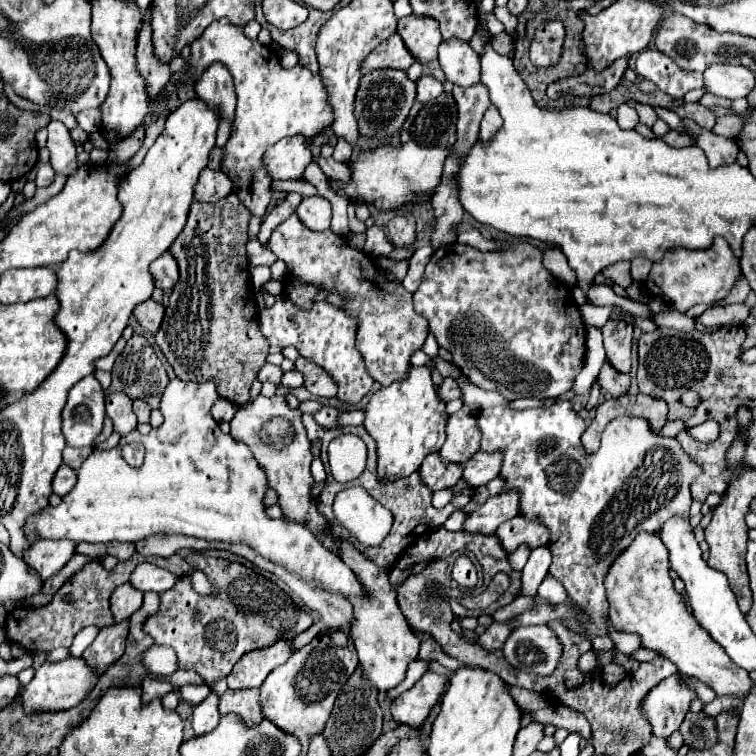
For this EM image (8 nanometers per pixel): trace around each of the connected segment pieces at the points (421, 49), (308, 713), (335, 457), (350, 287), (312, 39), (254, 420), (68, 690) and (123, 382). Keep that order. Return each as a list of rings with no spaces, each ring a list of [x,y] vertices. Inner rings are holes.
[[[412,13],[408,17],[398,19],[398,35],[404,39],[406,47],[420,63],[436,59],[442,35],[440,25],[436,25],[432,17],[416,17]]]
[[[320,633],[312,639],[312,643],[298,649],[280,669],[274,669],[264,685],[260,687],[260,705],[262,715],[270,719],[280,729],[294,733],[302,743],[302,755],[308,753],[308,737],[322,733],[328,713],[332,713],[332,705],[348,681],[348,677],[358,667],[356,647],[348,643],[344,649],[338,649],[328,633]]]
[[[352,433],[338,435],[328,446],[328,460],[337,482],[352,482],[366,469],[366,445]]]
[[[288,217],[270,237],[266,245],[288,267],[288,273],[300,277],[304,283],[316,283],[320,289],[340,291],[348,297],[346,311],[360,319],[356,333],[356,349],[366,361],[368,373],[380,383],[390,385],[406,377],[410,367],[410,355],[420,349],[428,335],[428,321],[412,307],[412,293],[402,283],[386,281],[378,275],[376,263],[362,251],[348,247],[346,239],[328,231],[310,231],[302,221]]]
[[[310,7],[310,15],[304,23],[300,23],[298,27],[294,29],[288,29],[288,31],[282,31],[274,25],[270,25],[264,17],[264,13],[260,13],[260,19],[258,23],[262,27],[268,27],[270,33],[272,33],[272,39],[276,43],[280,43],[284,49],[288,51],[296,51],[298,53],[298,63],[312,69],[312,73],[318,73],[318,61],[316,61],[316,53],[314,53],[314,45],[316,45],[316,33],[318,29],[322,27],[322,23],[332,15],[332,11],[316,11]]]
[[[258,395],[236,411],[230,427],[230,435],[238,441],[244,441],[252,449],[256,461],[266,469],[268,485],[278,493],[278,503],[284,511],[284,517],[288,521],[306,523],[312,533],[324,531],[326,521],[310,503],[310,487],[314,483],[310,475],[310,463],[314,457],[306,437],[306,427],[302,423],[302,411],[298,407],[292,409],[282,395]]]
[[[68,657],[58,663],[44,663],[40,669],[36,669],[34,679],[24,687],[24,693],[22,693],[24,709],[32,713],[40,709],[58,711],[58,709],[76,707],[94,689],[98,679],[100,679],[100,673],[92,673],[92,669],[88,669],[84,661],[80,661],[80,657]]]
[[[132,335],[132,339],[126,343],[124,351],[120,353],[120,357],[114,363],[114,369],[112,369],[112,385],[106,389],[106,393],[110,393],[110,391],[122,391],[130,399],[142,399],[152,409],[158,409],[160,397],[162,397],[162,391],[164,391],[166,383],[168,383],[166,369],[164,369],[162,361],[156,357],[154,349],[148,345],[146,337]]]

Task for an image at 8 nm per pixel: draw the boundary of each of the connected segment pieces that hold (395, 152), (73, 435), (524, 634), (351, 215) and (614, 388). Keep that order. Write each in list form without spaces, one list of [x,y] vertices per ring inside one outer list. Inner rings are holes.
[[[408,141],[398,147],[392,147],[392,145],[378,147],[370,155],[360,157],[356,163],[350,163],[350,169],[352,169],[350,183],[334,181],[334,185],[344,187],[352,199],[360,199],[366,203],[374,201],[376,207],[382,211],[400,209],[406,203],[428,199],[434,193],[434,189],[440,183],[442,165],[448,151],[450,149],[434,149],[434,147],[424,149],[424,147],[418,147],[414,141]]]
[[[94,373],[80,379],[68,393],[68,403],[62,411],[62,433],[70,447],[92,447],[94,439],[102,431],[106,414],[105,393]]]
[[[522,625],[514,629],[504,647],[506,661],[526,673],[546,677],[560,663],[560,639],[548,625]]]
[[[350,203],[347,208],[348,213],[348,226],[350,231],[355,233],[365,233],[366,226],[364,222],[358,221],[355,214],[355,207],[353,203]]]
[[[604,361],[604,365],[602,365],[602,369],[598,373],[598,381],[600,381],[600,387],[614,397],[624,395],[630,387],[630,375],[616,373],[616,369],[612,369],[612,365],[608,365],[608,361]]]

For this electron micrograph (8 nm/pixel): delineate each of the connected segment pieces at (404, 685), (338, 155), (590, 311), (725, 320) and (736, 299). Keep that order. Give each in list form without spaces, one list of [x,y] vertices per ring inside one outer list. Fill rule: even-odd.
[[[414,659],[410,665],[408,665],[408,673],[406,673],[406,679],[400,683],[400,685],[396,685],[394,689],[390,689],[388,691],[388,699],[390,701],[394,701],[400,693],[404,693],[406,689],[410,689],[424,673],[428,671],[428,661],[420,661],[420,659]]]
[[[338,139],[338,145],[334,147],[334,159],[336,161],[342,161],[342,163],[348,163],[350,161],[350,155],[352,155],[352,147],[346,145],[344,139]]]
[[[585,303],[580,306],[580,312],[585,325],[594,325],[602,328],[605,322],[608,321],[610,314],[614,310],[619,310],[622,313],[629,315],[629,313],[623,310],[619,306],[594,306],[589,303]]]
[[[724,305],[724,307],[710,307],[702,315],[696,317],[698,323],[710,327],[710,325],[742,325],[744,319],[750,315],[746,305]]]
[[[742,275],[735,283],[729,294],[720,302],[724,304],[731,304],[731,303],[743,303],[751,288],[749,286],[748,281]]]

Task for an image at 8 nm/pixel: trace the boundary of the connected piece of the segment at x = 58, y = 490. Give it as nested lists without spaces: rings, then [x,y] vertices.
[[[60,465],[60,469],[56,471],[54,475],[54,481],[52,481],[52,489],[56,495],[64,495],[68,491],[72,491],[76,485],[76,473],[68,467],[68,465]]]

